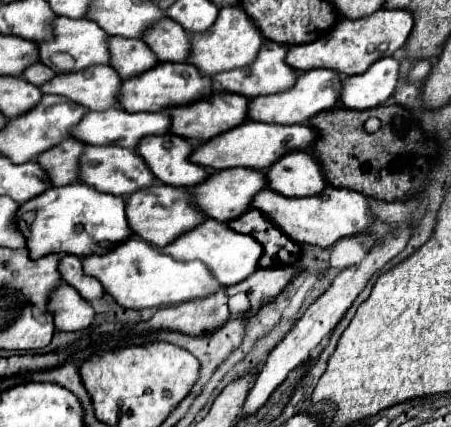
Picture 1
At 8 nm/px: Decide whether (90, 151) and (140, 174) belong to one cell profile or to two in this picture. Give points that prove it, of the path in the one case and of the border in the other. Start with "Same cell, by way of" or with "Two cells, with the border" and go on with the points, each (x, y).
Same cell, by way of (116, 161)

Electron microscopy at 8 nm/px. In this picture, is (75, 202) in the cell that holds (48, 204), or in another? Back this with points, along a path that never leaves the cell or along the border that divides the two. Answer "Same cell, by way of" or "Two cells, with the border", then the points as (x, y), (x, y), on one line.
Same cell, by way of (62, 209)

